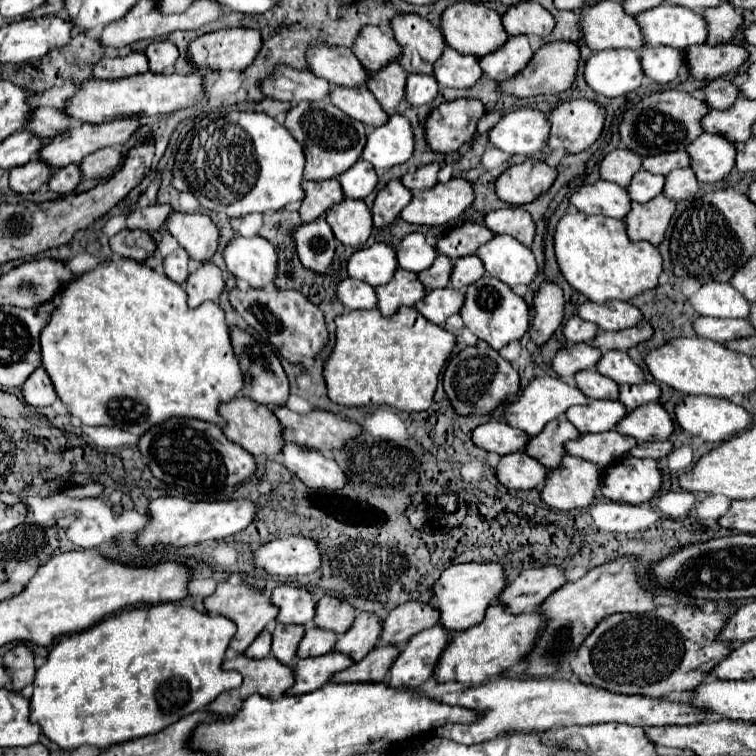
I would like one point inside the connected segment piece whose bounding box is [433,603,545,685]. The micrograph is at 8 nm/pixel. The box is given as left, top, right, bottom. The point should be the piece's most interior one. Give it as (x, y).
(501, 640)

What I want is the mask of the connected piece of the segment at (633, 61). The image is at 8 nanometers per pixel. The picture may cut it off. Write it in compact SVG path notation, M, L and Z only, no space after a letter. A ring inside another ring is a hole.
M605 49L591 55L585 65L587 85L605 97L619 97L641 87L645 73L633 49Z

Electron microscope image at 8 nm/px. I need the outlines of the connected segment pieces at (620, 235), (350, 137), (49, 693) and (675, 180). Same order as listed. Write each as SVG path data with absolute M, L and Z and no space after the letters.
M579 211L567 213L561 217L557 231L555 231L555 255L557 255L557 263L561 267L561 273L569 281L569 285L593 303L607 303L613 299L629 301L643 291L655 289L659 285L659 275L663 271L663 259L659 255L659 249L647 241L637 241L637 243L629 241L623 219L611 219L611 217L601 217L601 215L583 215Z
M323 99L319 103L295 105L285 117L285 127L303 145L307 157L305 179L313 179L313 181L339 177L361 157L367 143L365 125L339 111L335 105L331 105L329 99Z
M163 603L163 605L147 605L147 607L135 607L129 611L121 611L115 613L113 617L103 619L101 623L93 625L87 631L63 637L47 655L47 661L37 669L35 673L35 681L33 681L33 695L29 699L29 707L31 707L31 721L37 723L41 727L41 731L45 733L45 737L53 743L57 743L61 749L77 749L81 745L91 745L97 749L105 749L109 745L115 743L123 743L129 739L137 739L137 737L145 737L145 735L153 735L169 725L173 725L175 721L179 721L181 717L205 709L221 691L229 691L241 685L241 675L237 671L223 671L221 663L225 657L225 649L231 641L231 637L235 635L235 623L223 615L209 615L209 613L199 613L193 607L183 607L183 605L175 605L175 603Z
M675 169L665 179L667 179L667 187L663 193L673 201L689 199L689 197L697 195L697 191L699 191L699 181L697 181L693 169Z

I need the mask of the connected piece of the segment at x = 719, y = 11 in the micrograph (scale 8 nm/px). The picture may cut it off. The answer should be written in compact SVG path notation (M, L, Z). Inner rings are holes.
M721 3L713 9L705 9L703 15L709 23L709 37L707 37L709 45L729 43L745 21L743 15L731 7L731 3Z

